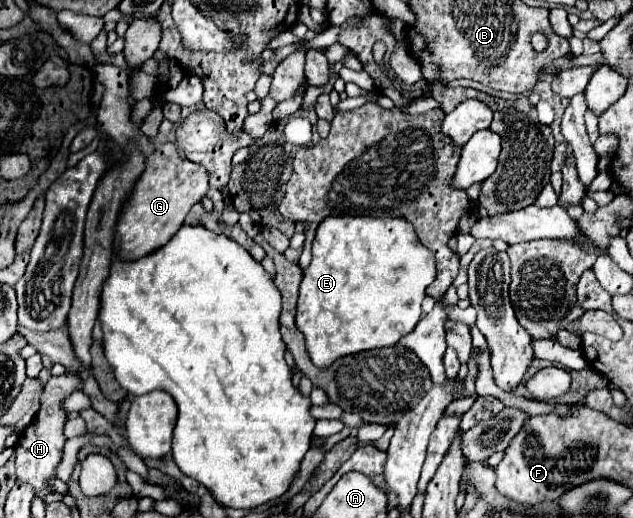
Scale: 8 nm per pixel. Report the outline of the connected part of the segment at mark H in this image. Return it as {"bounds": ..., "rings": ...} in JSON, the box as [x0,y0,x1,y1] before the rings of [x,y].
{"bounds":[16,372,78,500],"rings":[[[64,372],[62,376],[52,376],[44,388],[42,394],[42,408],[38,416],[34,418],[32,428],[20,434],[18,444],[16,444],[16,472],[18,480],[24,484],[30,484],[34,488],[34,494],[44,500],[48,494],[54,492],[50,486],[50,478],[56,478],[56,468],[62,462],[64,456],[64,424],[66,424],[66,410],[62,406],[64,398],[68,398],[72,392],[78,390],[78,376],[72,372]]]}

